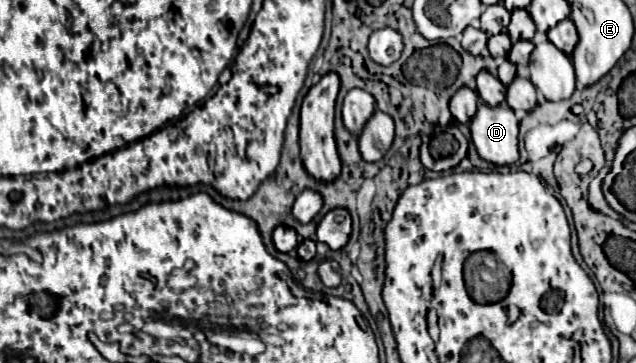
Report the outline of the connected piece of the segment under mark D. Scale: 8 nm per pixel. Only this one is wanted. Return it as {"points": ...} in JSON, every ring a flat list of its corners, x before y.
{"points":[[507,102,495,108,481,104,469,128,483,160,497,166,511,166,519,160,519,122]]}

